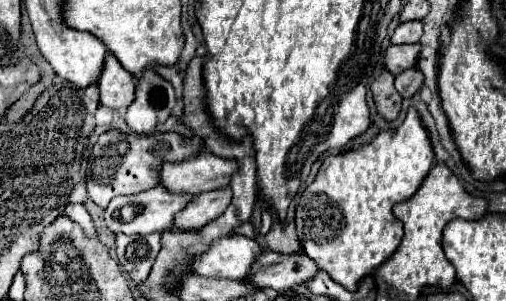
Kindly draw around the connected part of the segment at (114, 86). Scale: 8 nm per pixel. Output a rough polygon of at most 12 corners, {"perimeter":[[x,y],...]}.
{"perimeter":[[107,53],[97,85],[101,105],[125,111],[135,97],[133,77]]}

